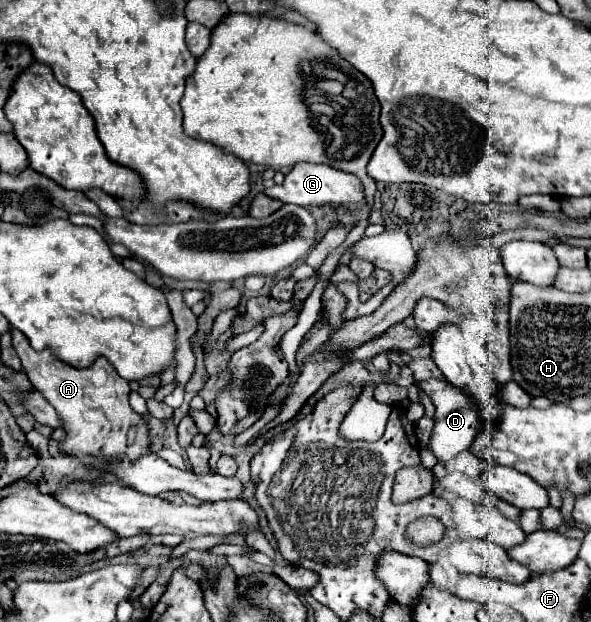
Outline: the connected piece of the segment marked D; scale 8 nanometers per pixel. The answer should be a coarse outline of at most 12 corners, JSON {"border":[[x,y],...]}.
{"border":[[427,378],[435,406],[429,448],[449,462],[467,450],[481,426],[471,396]]}

